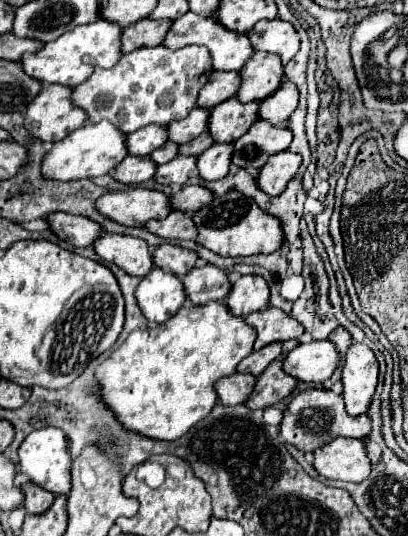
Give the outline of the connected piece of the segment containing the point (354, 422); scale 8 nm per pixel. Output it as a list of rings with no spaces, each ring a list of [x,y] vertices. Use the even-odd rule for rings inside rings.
[[[307,389],[297,393],[295,397],[291,397],[291,401],[287,403],[285,411],[283,411],[283,421],[281,421],[281,437],[297,447],[299,451],[315,451],[319,449],[319,445],[329,443],[335,437],[353,437],[353,439],[363,439],[367,437],[371,429],[371,419],[367,415],[359,415],[359,417],[349,417],[343,405],[343,397],[333,393],[333,391],[325,391],[325,389]]]

